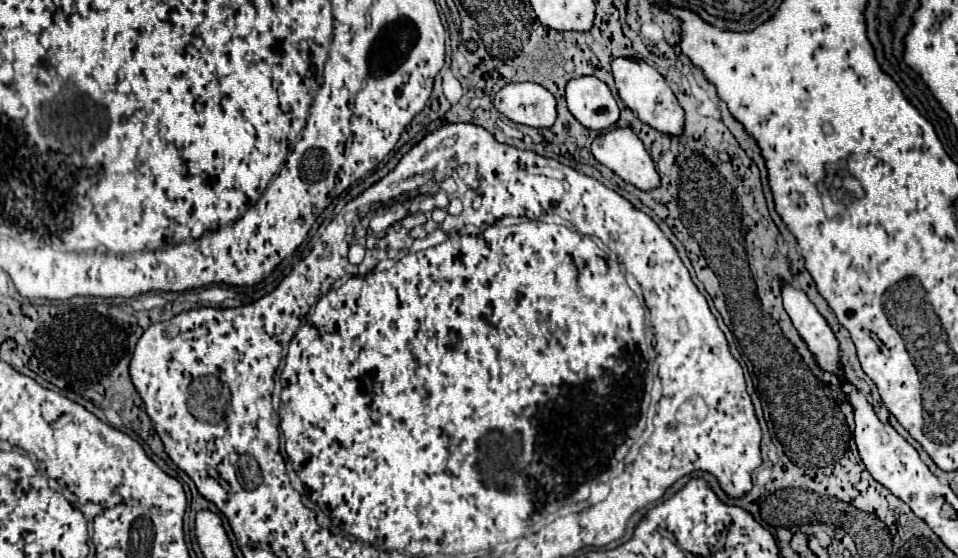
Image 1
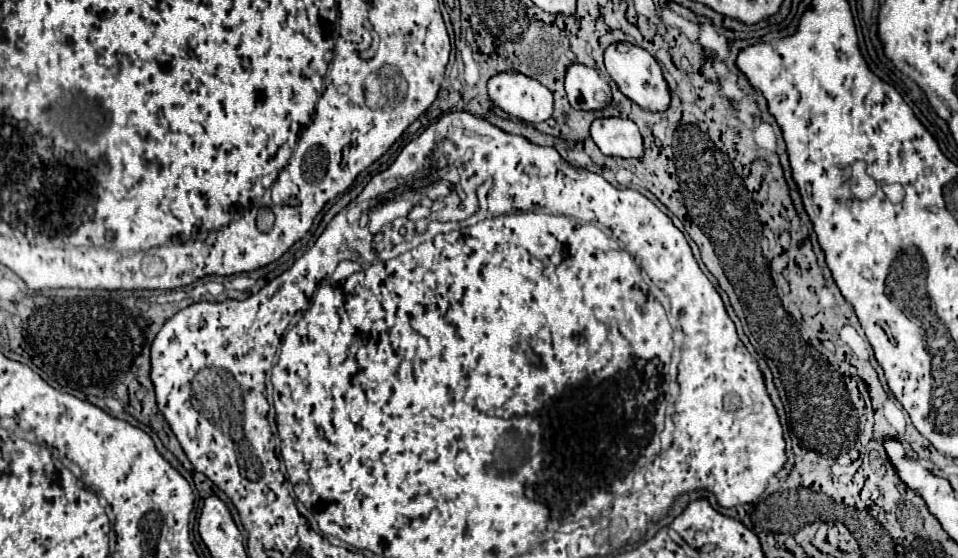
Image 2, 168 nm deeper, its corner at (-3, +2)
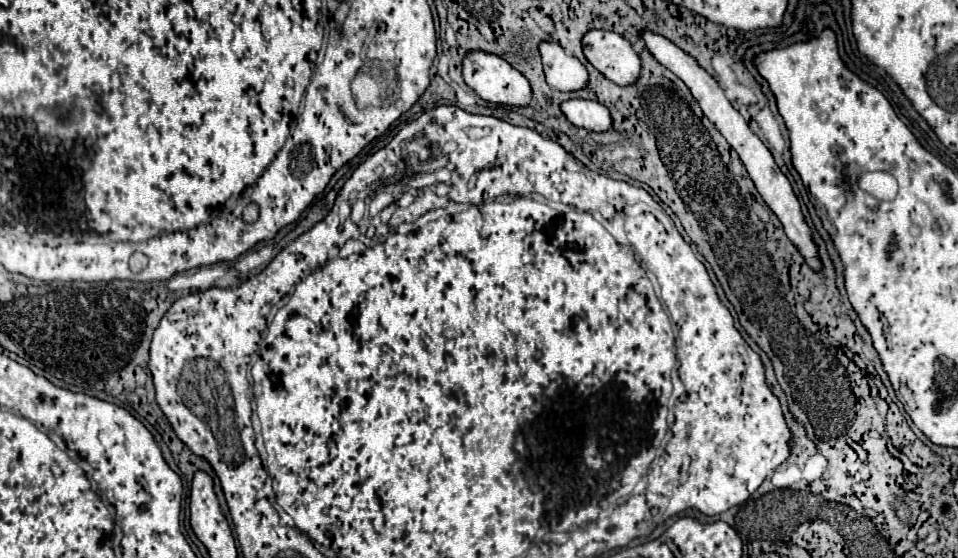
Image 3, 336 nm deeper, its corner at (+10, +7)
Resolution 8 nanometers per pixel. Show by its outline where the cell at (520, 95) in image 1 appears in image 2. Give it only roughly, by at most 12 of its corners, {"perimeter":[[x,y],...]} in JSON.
{"perimeter":[[495,73],[487,93],[525,123],[551,117],[551,91],[527,75]]}

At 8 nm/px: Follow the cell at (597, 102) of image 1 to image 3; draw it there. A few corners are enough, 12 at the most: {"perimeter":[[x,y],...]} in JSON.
{"perimeter":[[540,44],[546,82],[560,92],[588,86],[588,70],[558,44]]}

